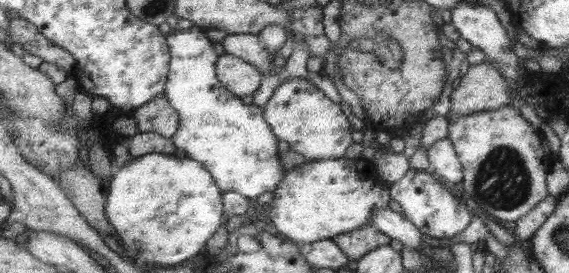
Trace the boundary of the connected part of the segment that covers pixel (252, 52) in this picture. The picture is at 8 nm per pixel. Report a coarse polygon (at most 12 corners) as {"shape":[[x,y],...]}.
{"shape":[[229,34],[226,54],[245,60],[261,74],[275,69],[256,35]]}

